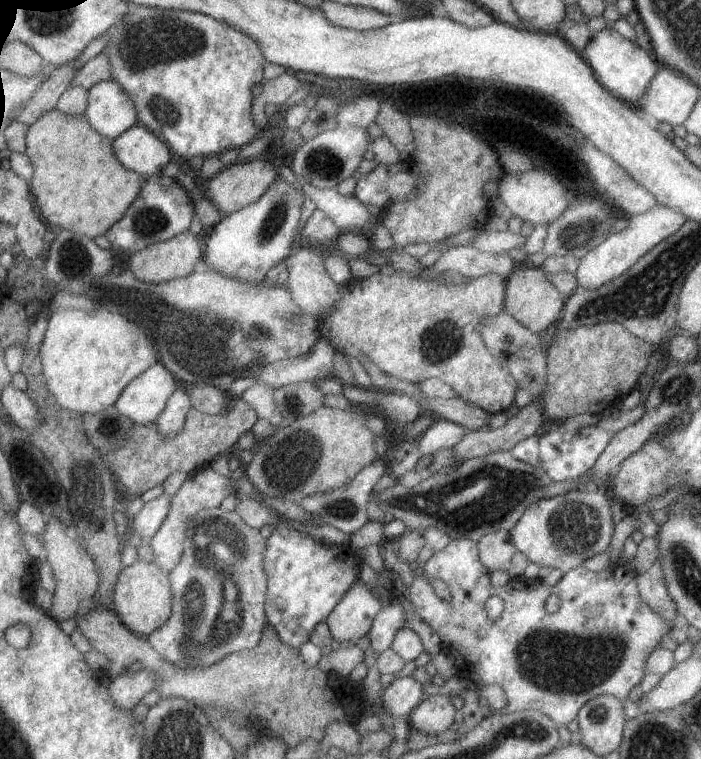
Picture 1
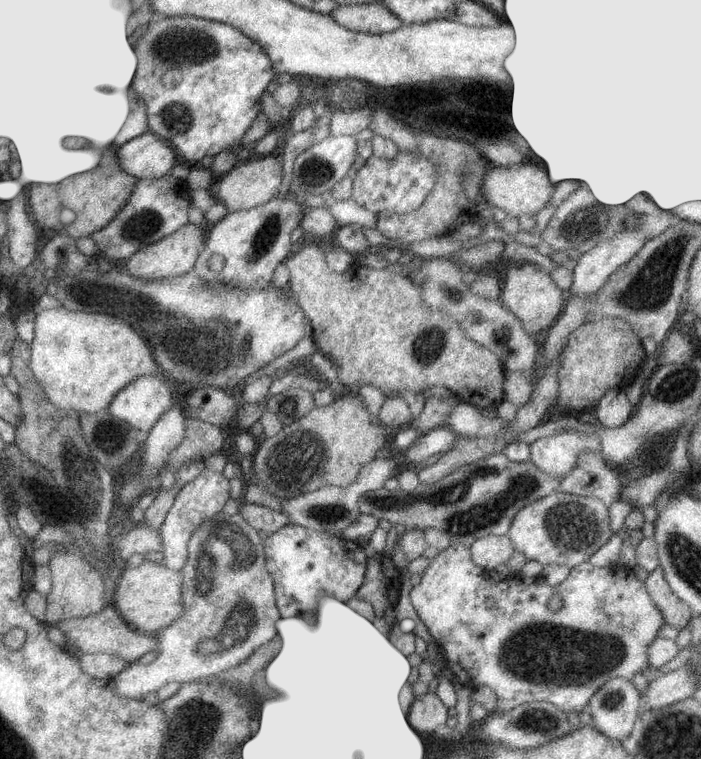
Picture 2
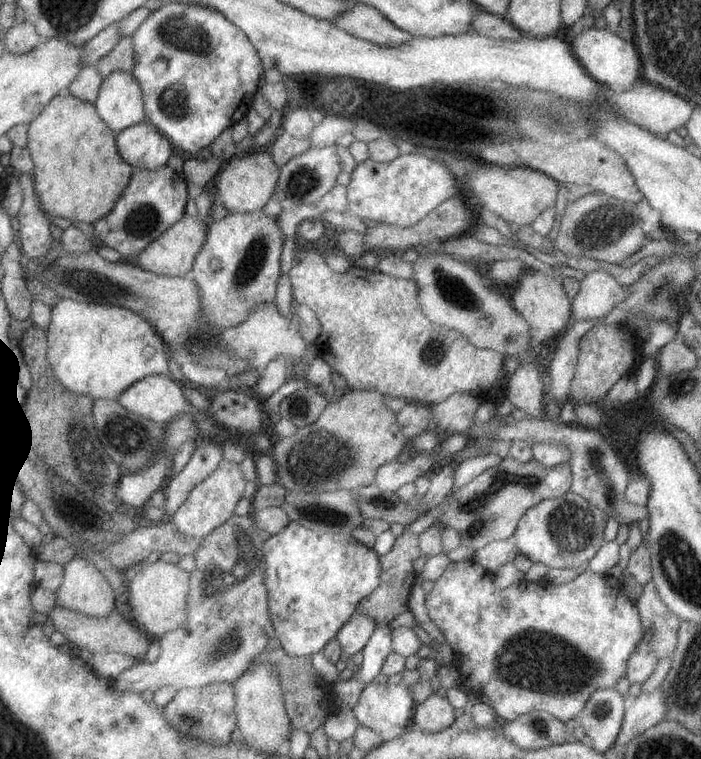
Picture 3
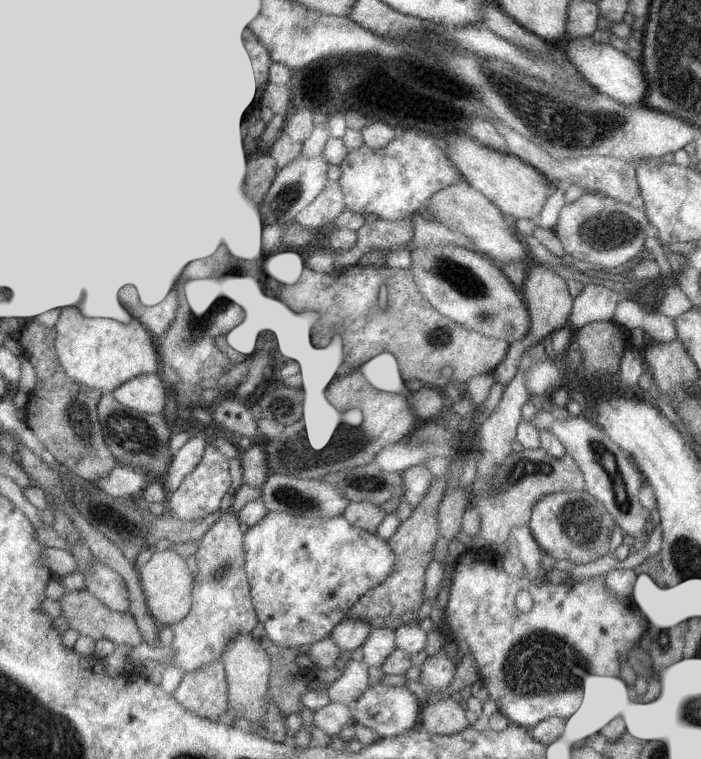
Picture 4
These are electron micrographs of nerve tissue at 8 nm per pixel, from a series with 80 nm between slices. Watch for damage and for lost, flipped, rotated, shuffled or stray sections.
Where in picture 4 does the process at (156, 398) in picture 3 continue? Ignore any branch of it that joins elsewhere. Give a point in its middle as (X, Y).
(146, 394)

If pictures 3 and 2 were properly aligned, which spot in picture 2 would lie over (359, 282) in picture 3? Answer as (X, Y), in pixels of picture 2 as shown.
(355, 277)

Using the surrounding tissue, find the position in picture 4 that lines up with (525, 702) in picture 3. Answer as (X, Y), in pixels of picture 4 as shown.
(538, 705)

